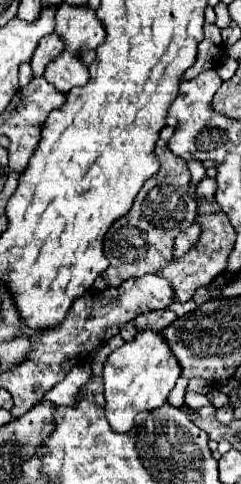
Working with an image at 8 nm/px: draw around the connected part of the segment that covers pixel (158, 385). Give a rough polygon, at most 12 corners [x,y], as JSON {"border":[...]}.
{"border":[[151,328],[103,364],[115,432],[167,402],[179,362]]}

